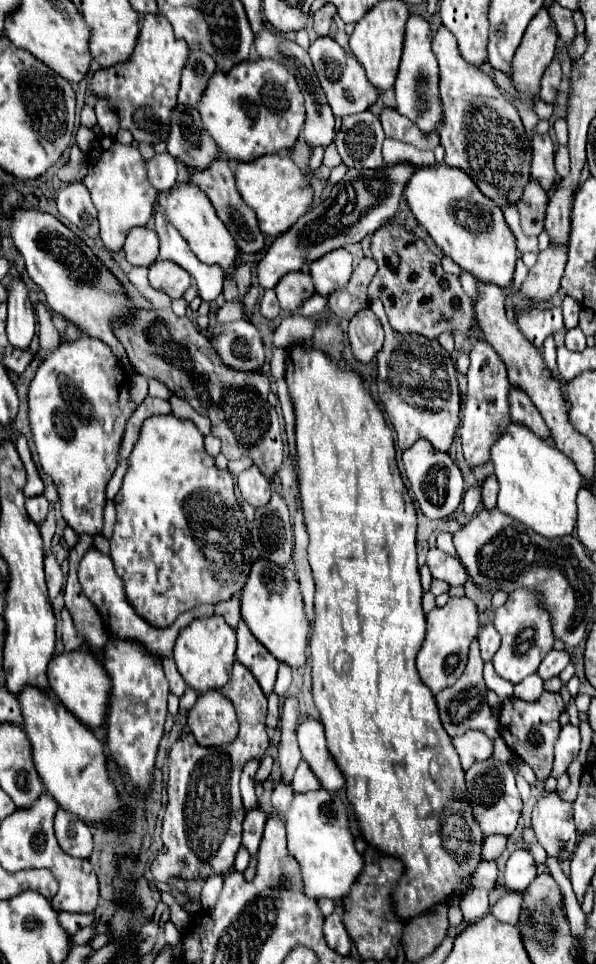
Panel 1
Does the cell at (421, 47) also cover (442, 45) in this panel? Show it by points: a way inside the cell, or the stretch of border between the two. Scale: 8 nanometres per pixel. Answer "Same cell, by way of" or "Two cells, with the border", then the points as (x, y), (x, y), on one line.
Two cells, with the border (434, 28), (432, 49), (433, 54), (436, 56), (438, 62), (439, 71), (438, 95), (440, 96), (440, 103), (442, 106), (442, 122), (440, 126)

